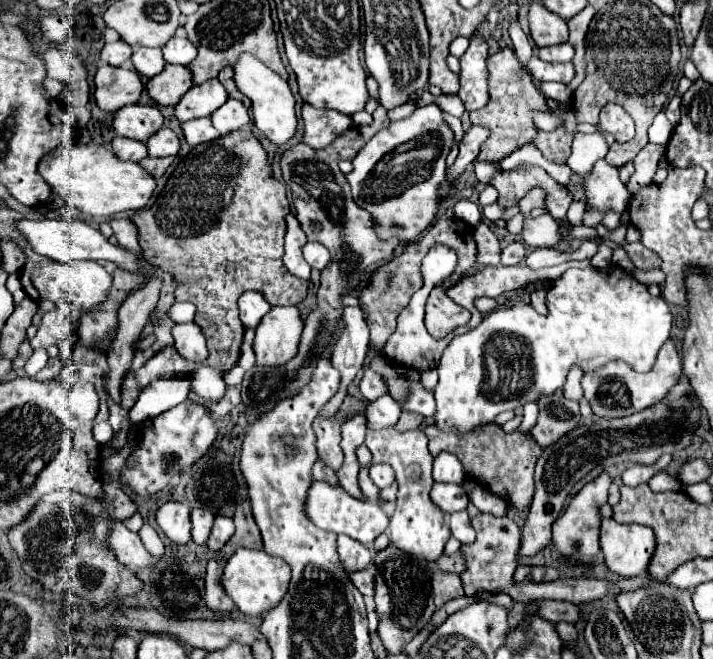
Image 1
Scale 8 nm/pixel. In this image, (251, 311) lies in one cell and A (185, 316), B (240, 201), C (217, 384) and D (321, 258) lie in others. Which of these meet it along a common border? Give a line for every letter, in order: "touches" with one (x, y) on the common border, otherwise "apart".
A: apart
B: touches (238, 307)
C: apart
D: apart

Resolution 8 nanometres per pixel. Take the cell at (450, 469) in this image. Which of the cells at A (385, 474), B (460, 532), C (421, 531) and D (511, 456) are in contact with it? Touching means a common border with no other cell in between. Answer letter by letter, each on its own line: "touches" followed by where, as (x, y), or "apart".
A: apart
B: apart
C: touches (432, 470)
D: touches (451, 453)

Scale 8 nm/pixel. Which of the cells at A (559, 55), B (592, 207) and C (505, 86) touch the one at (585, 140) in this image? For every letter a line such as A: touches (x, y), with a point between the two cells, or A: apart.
A: apart
B: touches (593, 166)
C: touches (570, 149)

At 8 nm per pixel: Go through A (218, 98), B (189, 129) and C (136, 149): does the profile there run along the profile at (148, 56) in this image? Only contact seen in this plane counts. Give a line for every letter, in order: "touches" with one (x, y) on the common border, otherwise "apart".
A: apart
B: apart
C: apart

